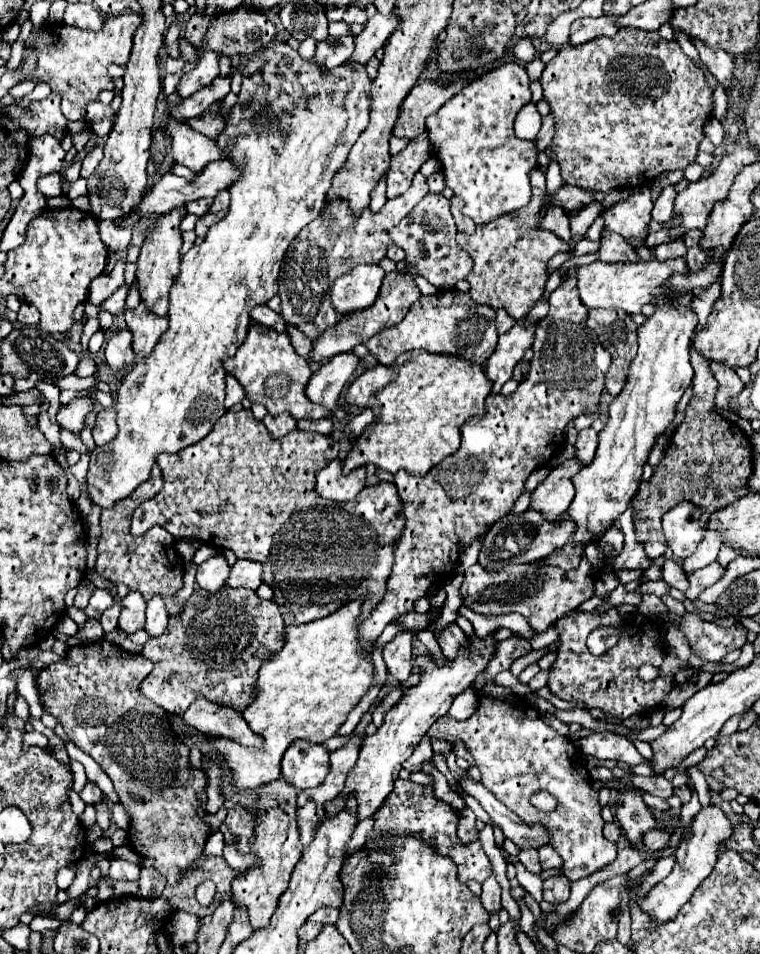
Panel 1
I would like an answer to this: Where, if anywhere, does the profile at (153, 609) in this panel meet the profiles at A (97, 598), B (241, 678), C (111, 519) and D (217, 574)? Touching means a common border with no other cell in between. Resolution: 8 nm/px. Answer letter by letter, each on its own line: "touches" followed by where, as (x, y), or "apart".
A: apart
B: touches (163, 631)
C: touches (160, 599)
D: apart

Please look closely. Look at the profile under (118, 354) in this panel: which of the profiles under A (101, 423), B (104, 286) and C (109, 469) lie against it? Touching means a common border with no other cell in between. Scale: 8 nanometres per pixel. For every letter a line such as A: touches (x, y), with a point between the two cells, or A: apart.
A: apart
B: apart
C: touches (130, 366)

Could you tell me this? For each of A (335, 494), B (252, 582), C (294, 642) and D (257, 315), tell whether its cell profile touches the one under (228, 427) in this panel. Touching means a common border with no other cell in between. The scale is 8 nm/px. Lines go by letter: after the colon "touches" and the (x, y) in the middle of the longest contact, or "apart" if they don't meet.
A: touches (326, 498)
B: touches (257, 562)
C: touches (335, 611)
D: apart

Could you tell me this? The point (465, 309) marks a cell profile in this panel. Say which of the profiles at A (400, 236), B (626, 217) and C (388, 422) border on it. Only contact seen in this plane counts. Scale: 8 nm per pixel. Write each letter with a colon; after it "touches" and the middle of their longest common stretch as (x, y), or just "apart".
A: touches (446, 289)
B: apart
C: touches (431, 353)

